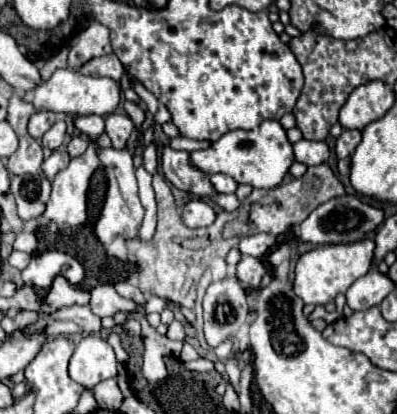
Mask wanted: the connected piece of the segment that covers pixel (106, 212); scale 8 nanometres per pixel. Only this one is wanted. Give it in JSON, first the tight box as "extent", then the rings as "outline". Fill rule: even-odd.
{"extent":[95,147,145,245],"outline":[[[113,147],[101,149],[99,159],[101,159],[105,175],[107,175],[107,195],[105,195],[105,201],[103,201],[103,207],[101,207],[101,215],[95,223],[95,235],[103,245],[111,243],[115,237],[135,239],[137,233],[139,233],[145,209],[143,209],[139,195],[137,195],[137,179],[135,179],[133,159],[131,159],[127,149],[117,151]]]}

